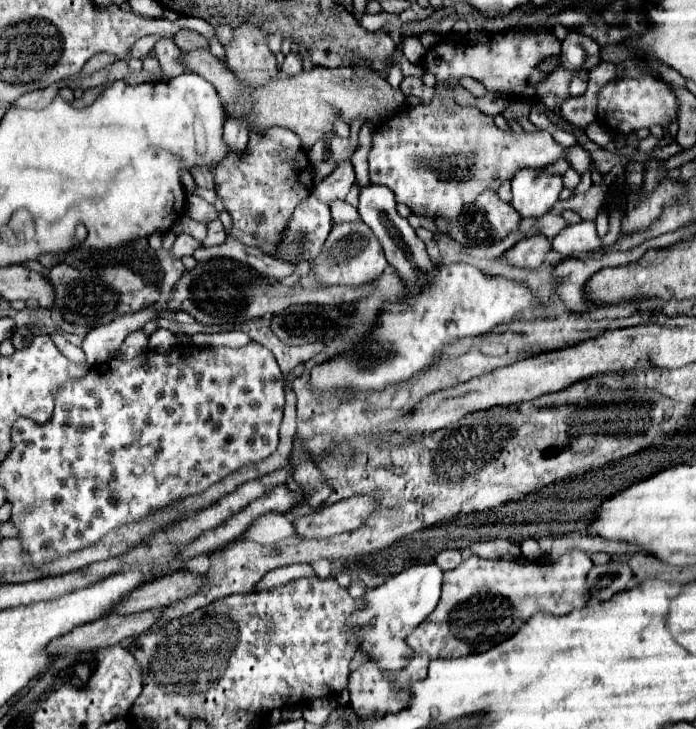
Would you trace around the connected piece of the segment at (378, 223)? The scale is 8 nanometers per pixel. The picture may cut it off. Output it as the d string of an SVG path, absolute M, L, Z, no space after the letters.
M369 183L359 191L357 209L361 221L371 227L383 245L387 261L399 271L399 275L407 283L415 283L417 279L417 295L413 289L405 301L385 305L375 333L355 353L345 353L313 369L311 385L319 395L327 395L337 389L351 391L351 387L381 391L389 383L409 379L427 369L437 361L437 355L447 343L483 335L501 323L513 321L519 311L541 305L525 285L503 277L487 277L473 265L433 265L423 241L415 235L415 229L407 223L407 219L399 217L395 205L395 195L383 185Z

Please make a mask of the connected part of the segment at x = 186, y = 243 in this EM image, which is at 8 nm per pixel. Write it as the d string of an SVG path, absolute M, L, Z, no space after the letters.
M177 235L175 243L173 243L173 247L171 247L171 255L177 257L177 259L181 259L181 257L185 257L185 255L193 255L193 251L195 251L197 247L201 247L201 243L199 243L197 239L193 239L191 235Z

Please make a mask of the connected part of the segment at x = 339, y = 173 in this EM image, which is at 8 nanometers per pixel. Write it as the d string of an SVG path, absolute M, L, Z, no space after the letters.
M347 159L347 161L343 161L329 177L321 179L321 181L315 185L313 195L315 195L319 201L331 205L331 203L337 201L337 199L345 199L345 195L347 195L349 189L353 187L353 183L355 183L355 171L353 171L351 161Z

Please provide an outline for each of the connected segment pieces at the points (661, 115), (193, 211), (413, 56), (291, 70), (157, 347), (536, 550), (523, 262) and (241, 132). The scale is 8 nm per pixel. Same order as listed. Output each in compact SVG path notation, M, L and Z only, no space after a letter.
M643 76L641 79L615 79L609 81L599 91L599 113L597 119L609 127L611 131L619 133L633 133L637 129L649 129L653 125L667 125L671 121L677 121L679 101L665 81L654 76Z
M188 193L186 196L185 213L193 221L199 221L199 223L207 223L211 219L217 219L217 215L215 215L217 211L215 211L214 205L193 193Z
M407 37L403 39L403 53L413 65L419 65L425 57L425 47L421 45L419 37Z
M289 53L289 55L285 57L285 61L283 61L281 69L283 69L283 71L287 71L287 75L295 75L295 73L299 73L299 71L303 69L303 65L301 65L301 59L299 59L297 55Z
M157 329L151 337L149 337L149 349L157 351L157 353L165 353L169 349L173 349L177 345L177 337L167 331L167 329Z
M533 539L523 541L523 543L521 543L521 551L523 551L523 555L525 555L527 559L531 559L531 561L537 561L539 557L543 557L543 551L541 551L539 543L533 541Z
M533 235L517 241L511 249L503 253L503 259L513 267L535 269L545 261L545 255L551 251L551 241L545 235Z
M227 119L225 123L225 133L223 139L227 141L229 149L235 153L241 153L247 147L247 139L249 139L249 131L247 131L247 123L239 123L235 119Z

